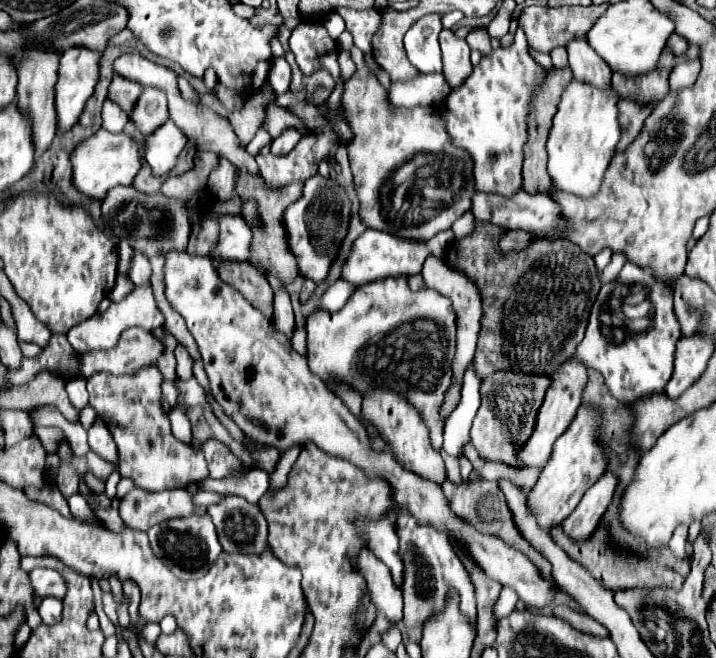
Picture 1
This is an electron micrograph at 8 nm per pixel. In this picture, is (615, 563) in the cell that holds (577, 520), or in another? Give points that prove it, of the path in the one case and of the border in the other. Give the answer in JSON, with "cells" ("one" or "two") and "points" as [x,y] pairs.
{"cells":"two","points":[[560,526],[560,529],[571,540],[584,542],[601,525]]}

